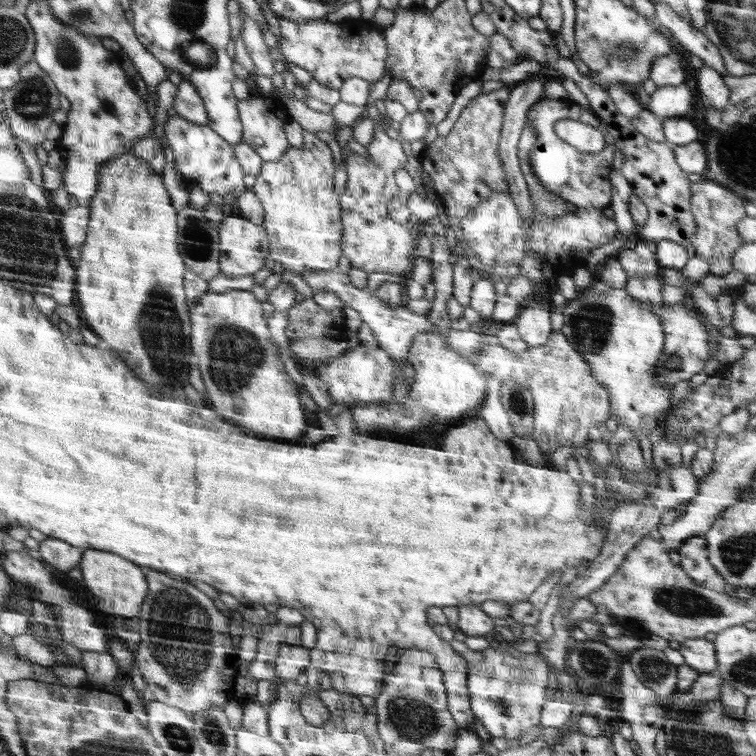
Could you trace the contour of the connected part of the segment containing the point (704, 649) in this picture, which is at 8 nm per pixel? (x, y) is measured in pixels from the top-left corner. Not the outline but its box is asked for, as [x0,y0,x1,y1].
[679,638,717,673]

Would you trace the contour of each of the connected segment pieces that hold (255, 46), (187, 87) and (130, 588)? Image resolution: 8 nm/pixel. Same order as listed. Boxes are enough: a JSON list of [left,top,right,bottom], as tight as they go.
[[242,15,279,77],[171,79,208,125],[80,549,148,616]]

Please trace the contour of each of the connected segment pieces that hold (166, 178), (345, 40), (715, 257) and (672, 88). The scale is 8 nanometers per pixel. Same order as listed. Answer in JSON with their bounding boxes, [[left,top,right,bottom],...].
[[162,147,190,210],[279,17,389,90],[691,178,746,276],[643,83,692,121]]

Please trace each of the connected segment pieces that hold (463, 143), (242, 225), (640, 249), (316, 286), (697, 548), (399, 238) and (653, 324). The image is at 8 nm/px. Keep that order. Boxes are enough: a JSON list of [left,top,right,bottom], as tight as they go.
[[421,86,518,285],[219,215,266,277],[615,242,659,278],[298,267,435,364],[677,536,729,593],[342,111,414,274],[559,280,672,442]]

